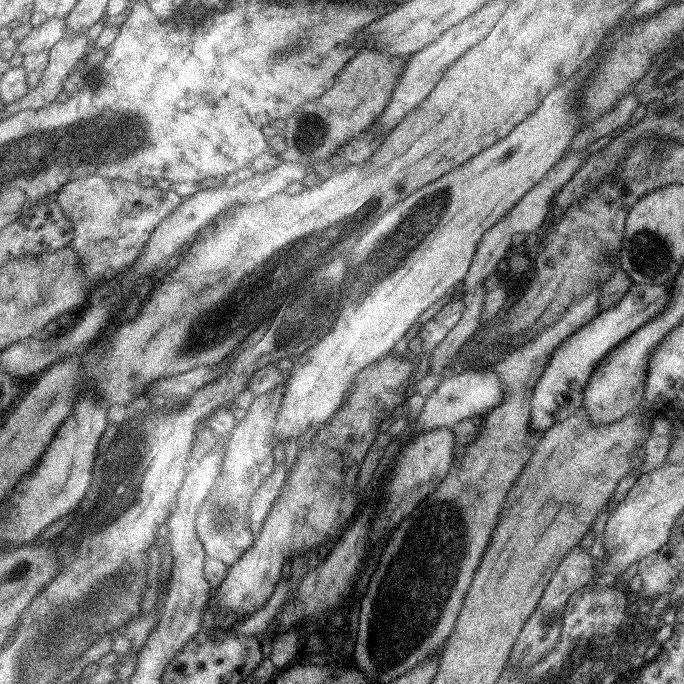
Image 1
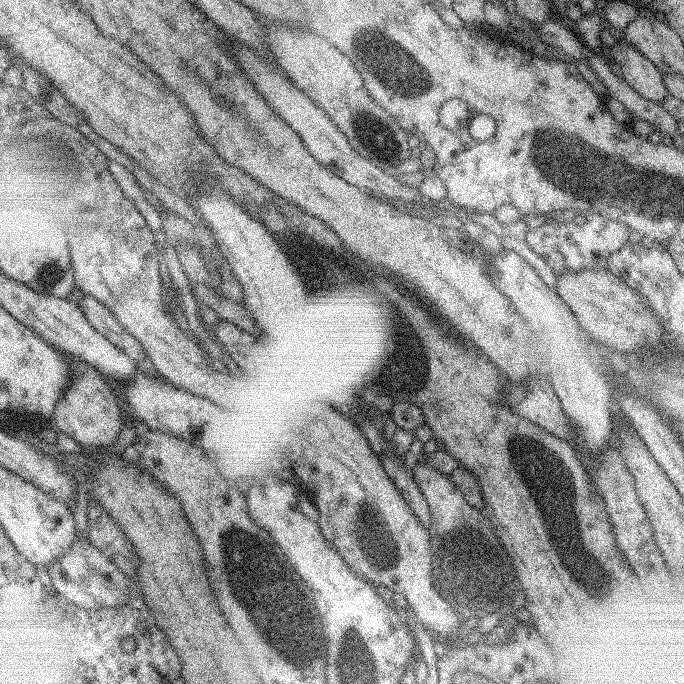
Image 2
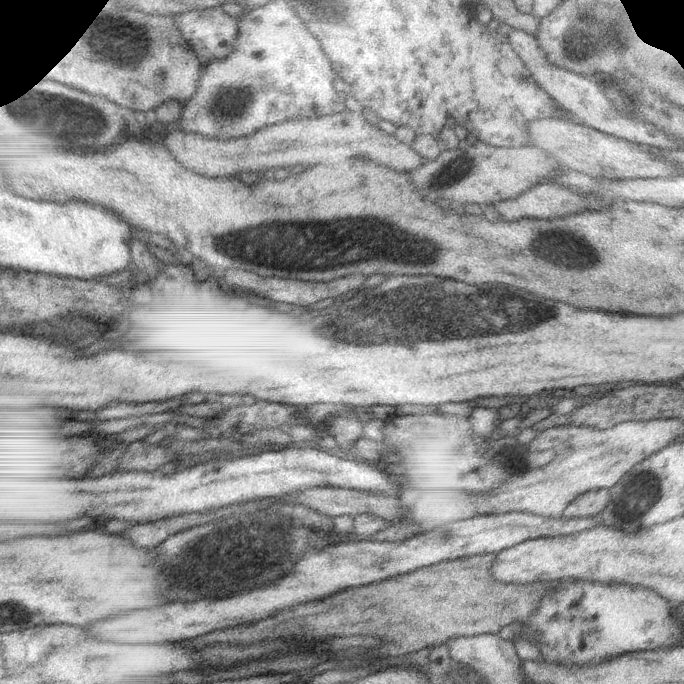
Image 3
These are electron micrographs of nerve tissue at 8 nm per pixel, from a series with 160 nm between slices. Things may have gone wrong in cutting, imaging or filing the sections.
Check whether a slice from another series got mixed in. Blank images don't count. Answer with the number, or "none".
none

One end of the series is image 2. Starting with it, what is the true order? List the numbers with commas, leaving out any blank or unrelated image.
2, 1, 3

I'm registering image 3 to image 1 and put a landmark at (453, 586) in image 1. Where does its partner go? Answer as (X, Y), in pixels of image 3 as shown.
(250, 588)

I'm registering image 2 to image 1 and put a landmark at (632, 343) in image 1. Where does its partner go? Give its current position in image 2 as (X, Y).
(62, 350)

